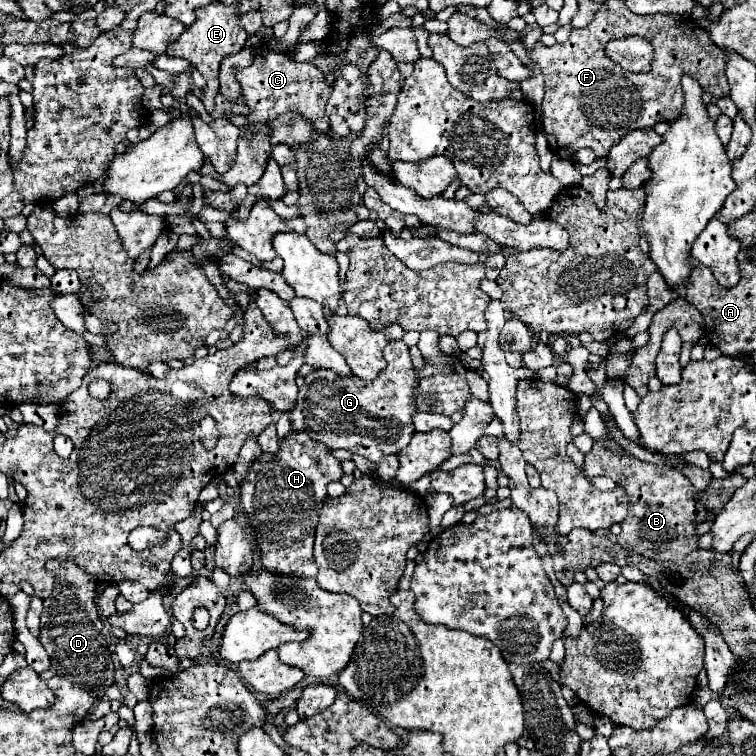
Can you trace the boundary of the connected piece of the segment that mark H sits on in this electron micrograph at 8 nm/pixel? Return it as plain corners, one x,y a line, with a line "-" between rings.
292,432
284,438
276,456
262,454
262,458
254,462
242,482
240,498
256,532
262,566
268,572
284,576
316,576
318,568
312,556
314,530
320,508
328,498
326,484
340,480
340,476
342,468
332,452
302,432

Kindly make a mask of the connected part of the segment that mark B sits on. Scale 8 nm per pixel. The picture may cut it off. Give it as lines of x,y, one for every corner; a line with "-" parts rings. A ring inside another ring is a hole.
596,442
592,452
586,454
586,476
608,476
628,494
628,516
620,524
622,532
618,544
626,550
634,550
650,560
674,560
680,562
692,550
698,548
700,536
696,534
696,508
692,482
674,468
662,468
652,462
634,458
632,454
618,456
608,448
600,448

